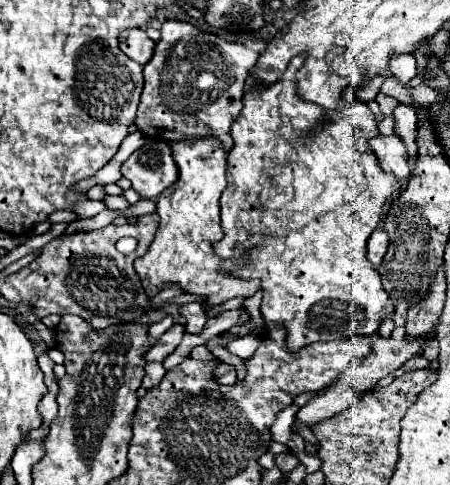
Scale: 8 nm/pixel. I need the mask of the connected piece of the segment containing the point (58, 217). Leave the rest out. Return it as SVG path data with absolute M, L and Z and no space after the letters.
M66 209L54 211L54 213L50 213L50 217L48 217L50 223L72 223L72 221L76 221L76 219L78 219L78 217L76 217L72 211L66 211Z

